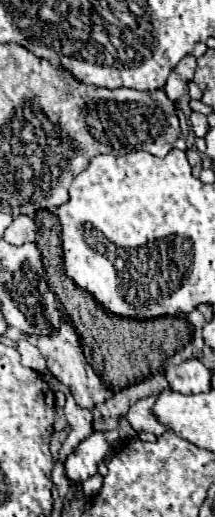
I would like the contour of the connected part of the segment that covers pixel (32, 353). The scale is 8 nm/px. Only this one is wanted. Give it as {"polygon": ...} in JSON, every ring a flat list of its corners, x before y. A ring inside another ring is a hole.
{"polygon":[[22,335,20,341,18,341,18,353,20,353,20,359,22,359,22,365,34,369,34,371,44,371,46,369,46,361,40,353,40,349,28,341,28,335]]}

